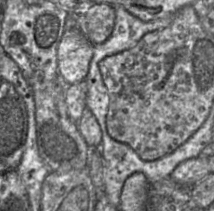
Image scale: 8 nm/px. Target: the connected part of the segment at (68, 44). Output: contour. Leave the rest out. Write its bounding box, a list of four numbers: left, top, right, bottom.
[57,30,94,84]

